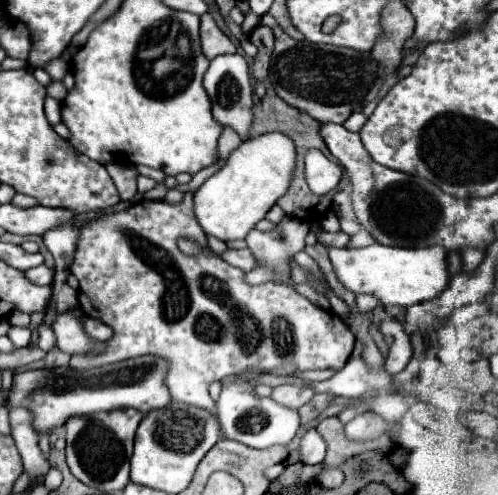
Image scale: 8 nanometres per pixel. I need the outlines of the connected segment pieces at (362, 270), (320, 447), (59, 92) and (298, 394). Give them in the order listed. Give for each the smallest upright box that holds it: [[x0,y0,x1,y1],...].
[[328,244,450,306],[300,428,326,464],[46,80,68,102],[272,384,314,410]]

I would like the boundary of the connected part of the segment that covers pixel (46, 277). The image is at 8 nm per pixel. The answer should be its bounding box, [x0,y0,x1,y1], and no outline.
[26,264,54,286]

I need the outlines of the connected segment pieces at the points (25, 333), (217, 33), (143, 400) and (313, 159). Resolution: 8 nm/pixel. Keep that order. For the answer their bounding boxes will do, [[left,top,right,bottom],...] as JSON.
[[8,326,30,348],[200,14,236,60],[8,356,172,434],[306,150,342,196]]

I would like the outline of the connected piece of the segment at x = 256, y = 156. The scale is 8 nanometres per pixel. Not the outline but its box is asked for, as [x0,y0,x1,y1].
[194,132,296,242]

